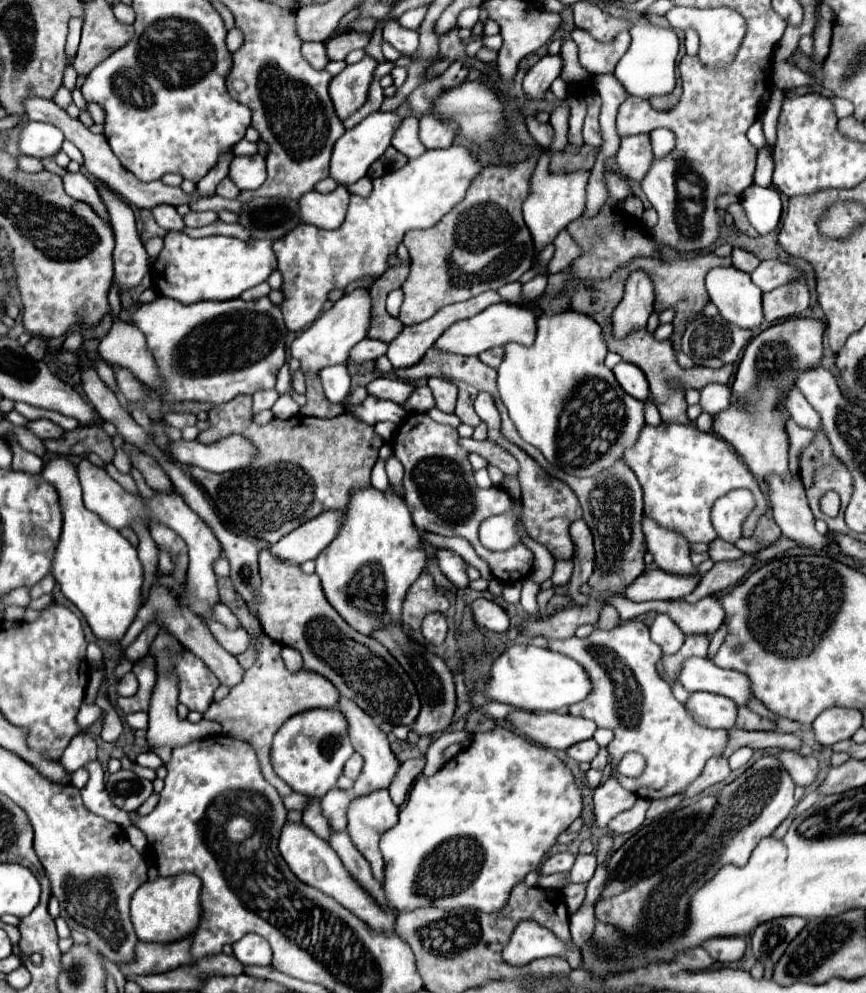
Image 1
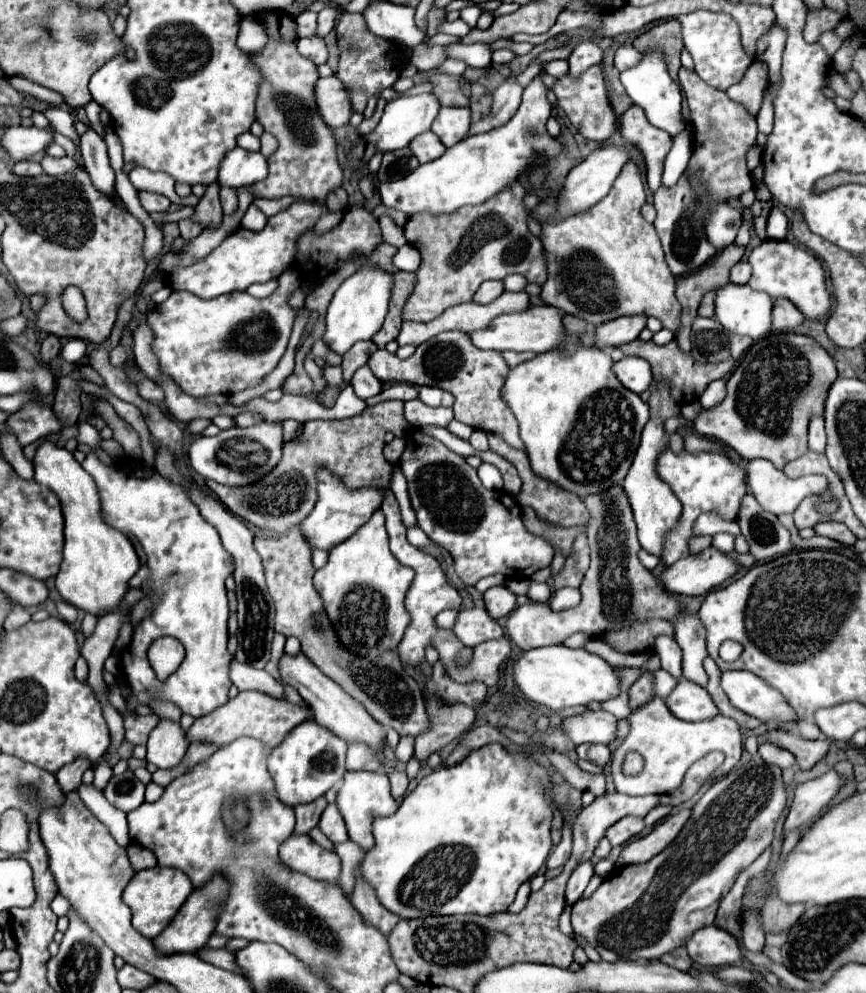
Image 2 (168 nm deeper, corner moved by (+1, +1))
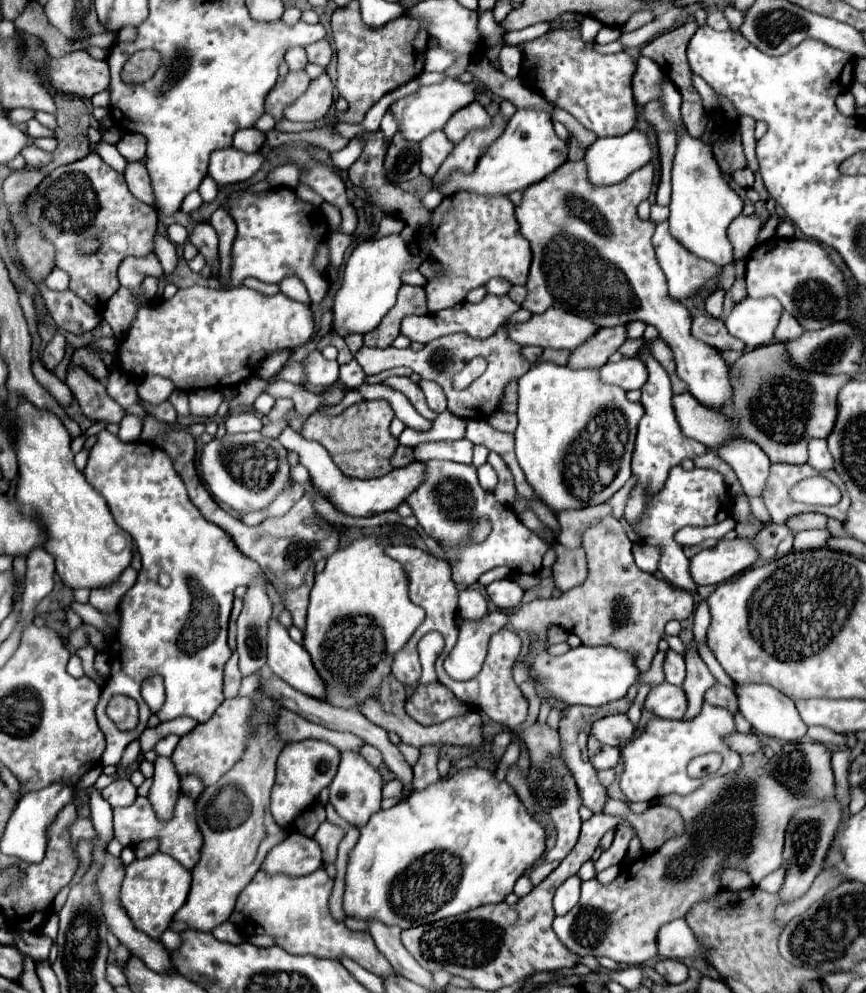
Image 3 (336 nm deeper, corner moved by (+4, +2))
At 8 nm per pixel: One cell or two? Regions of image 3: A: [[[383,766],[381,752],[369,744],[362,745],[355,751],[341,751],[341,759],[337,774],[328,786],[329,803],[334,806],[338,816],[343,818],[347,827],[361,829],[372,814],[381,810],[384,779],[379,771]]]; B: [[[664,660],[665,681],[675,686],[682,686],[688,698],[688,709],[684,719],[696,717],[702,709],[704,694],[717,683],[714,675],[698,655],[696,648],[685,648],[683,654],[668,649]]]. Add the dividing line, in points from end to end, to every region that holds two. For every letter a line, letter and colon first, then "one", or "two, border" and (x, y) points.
A: two, border (354, 752), (361, 755), (378, 769)
B: two, border (683, 654), (685, 676), (681, 684)

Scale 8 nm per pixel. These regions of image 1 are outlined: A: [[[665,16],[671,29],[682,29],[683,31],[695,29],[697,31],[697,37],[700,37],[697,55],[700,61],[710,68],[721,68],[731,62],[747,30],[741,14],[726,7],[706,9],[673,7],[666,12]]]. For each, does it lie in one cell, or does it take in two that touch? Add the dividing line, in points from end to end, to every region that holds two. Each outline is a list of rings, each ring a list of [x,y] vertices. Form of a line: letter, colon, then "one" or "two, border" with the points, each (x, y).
A: one

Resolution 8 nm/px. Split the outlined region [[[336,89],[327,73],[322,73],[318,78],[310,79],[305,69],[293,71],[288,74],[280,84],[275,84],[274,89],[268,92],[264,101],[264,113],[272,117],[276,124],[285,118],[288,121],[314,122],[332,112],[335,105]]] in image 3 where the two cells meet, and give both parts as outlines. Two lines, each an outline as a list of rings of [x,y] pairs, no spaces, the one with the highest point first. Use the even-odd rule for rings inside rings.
[[[290,69],[282,82],[275,84],[274,89],[266,95],[264,113],[271,116],[276,124],[282,122],[285,119],[284,110],[308,90],[310,82],[310,76],[308,76],[305,69],[299,71]]]
[[[327,73],[311,79],[308,90],[284,110],[288,121],[314,122],[332,112],[335,105],[336,89]]]

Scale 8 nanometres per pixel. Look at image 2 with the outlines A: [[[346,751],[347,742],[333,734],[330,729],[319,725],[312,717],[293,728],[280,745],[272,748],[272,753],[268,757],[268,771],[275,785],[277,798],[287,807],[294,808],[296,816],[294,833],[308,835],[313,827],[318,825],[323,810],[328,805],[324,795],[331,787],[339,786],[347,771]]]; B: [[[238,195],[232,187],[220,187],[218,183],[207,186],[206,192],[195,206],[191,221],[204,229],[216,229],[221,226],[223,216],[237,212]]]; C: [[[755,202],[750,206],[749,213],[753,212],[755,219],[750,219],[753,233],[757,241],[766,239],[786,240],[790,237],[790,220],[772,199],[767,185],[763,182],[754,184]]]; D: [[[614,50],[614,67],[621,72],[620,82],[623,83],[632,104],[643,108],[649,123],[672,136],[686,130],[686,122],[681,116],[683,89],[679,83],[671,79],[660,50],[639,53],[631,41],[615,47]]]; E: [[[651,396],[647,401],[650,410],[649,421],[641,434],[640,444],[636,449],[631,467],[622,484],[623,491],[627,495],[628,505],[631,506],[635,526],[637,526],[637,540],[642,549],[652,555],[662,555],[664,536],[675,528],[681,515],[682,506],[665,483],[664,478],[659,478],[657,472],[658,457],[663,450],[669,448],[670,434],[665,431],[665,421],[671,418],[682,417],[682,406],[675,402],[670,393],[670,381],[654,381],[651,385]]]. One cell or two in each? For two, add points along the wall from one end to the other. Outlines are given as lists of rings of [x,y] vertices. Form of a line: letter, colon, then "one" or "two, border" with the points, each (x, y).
A: two, border (323, 796), (319, 796), (310, 802), (298, 804), (294, 808)
B: two, border (220, 187), (219, 202), (224, 215)
C: two, border (776, 204), (770, 211), (766, 221), (765, 230), (768, 238)
D: two, border (642, 53), (637, 63), (621, 72)
E: one

